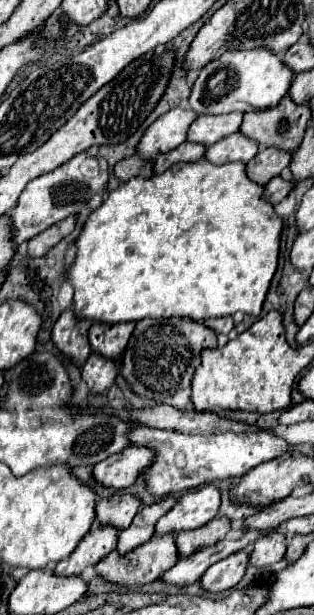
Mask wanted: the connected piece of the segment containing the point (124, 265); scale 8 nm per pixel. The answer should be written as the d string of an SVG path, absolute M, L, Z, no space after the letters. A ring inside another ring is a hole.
M201 159L191 165L173 165L161 175L153 175L149 179L133 177L125 183L121 183L115 191L109 193L109 197L103 201L99 209L95 209L89 219L85 221L79 237L73 241L75 245L75 259L67 267L67 283L71 283L75 295L73 295L73 311L79 321L89 319L93 323L127 323L127 321L141 321L145 317L153 319L169 319L169 317L189 317L197 323L203 323L209 317L225 317L233 315L237 311L247 315L259 315L263 299L267 295L269 283L277 269L277 257L279 257L279 235L283 221L275 215L271 203L261 201L263 187L249 181L245 175L243 163L225 163L225 165L211 165L209 161Z

